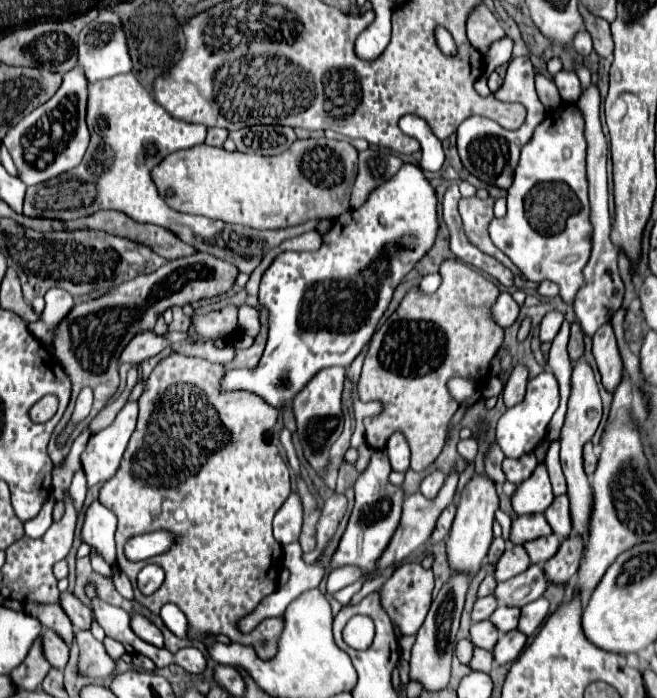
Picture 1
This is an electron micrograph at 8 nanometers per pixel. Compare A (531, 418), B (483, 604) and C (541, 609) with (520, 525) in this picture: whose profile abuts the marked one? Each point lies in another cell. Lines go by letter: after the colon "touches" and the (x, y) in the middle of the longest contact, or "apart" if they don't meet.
A: apart
B: apart
C: apart

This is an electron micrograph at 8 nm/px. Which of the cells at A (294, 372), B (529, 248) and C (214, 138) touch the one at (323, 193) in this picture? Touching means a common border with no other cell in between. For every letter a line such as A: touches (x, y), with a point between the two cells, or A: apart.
A: touches (341, 214)
B: apart
C: touches (212, 145)

